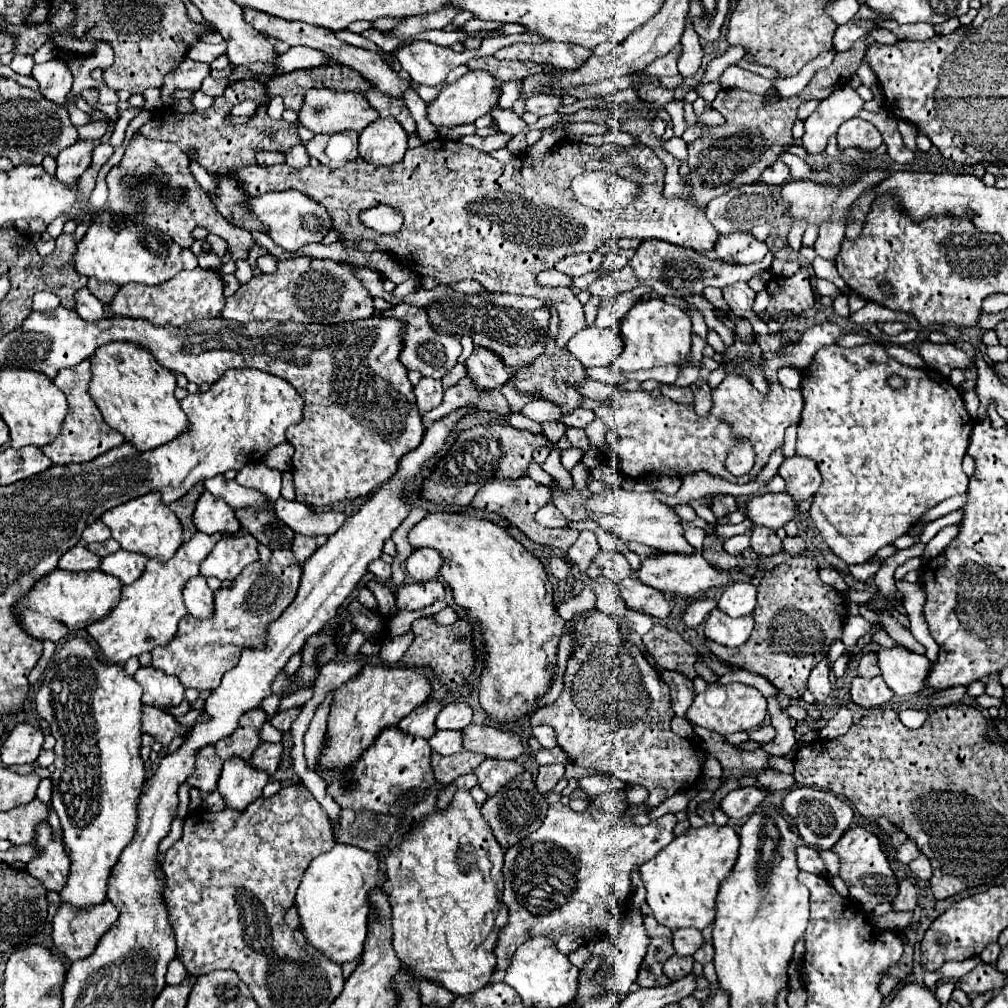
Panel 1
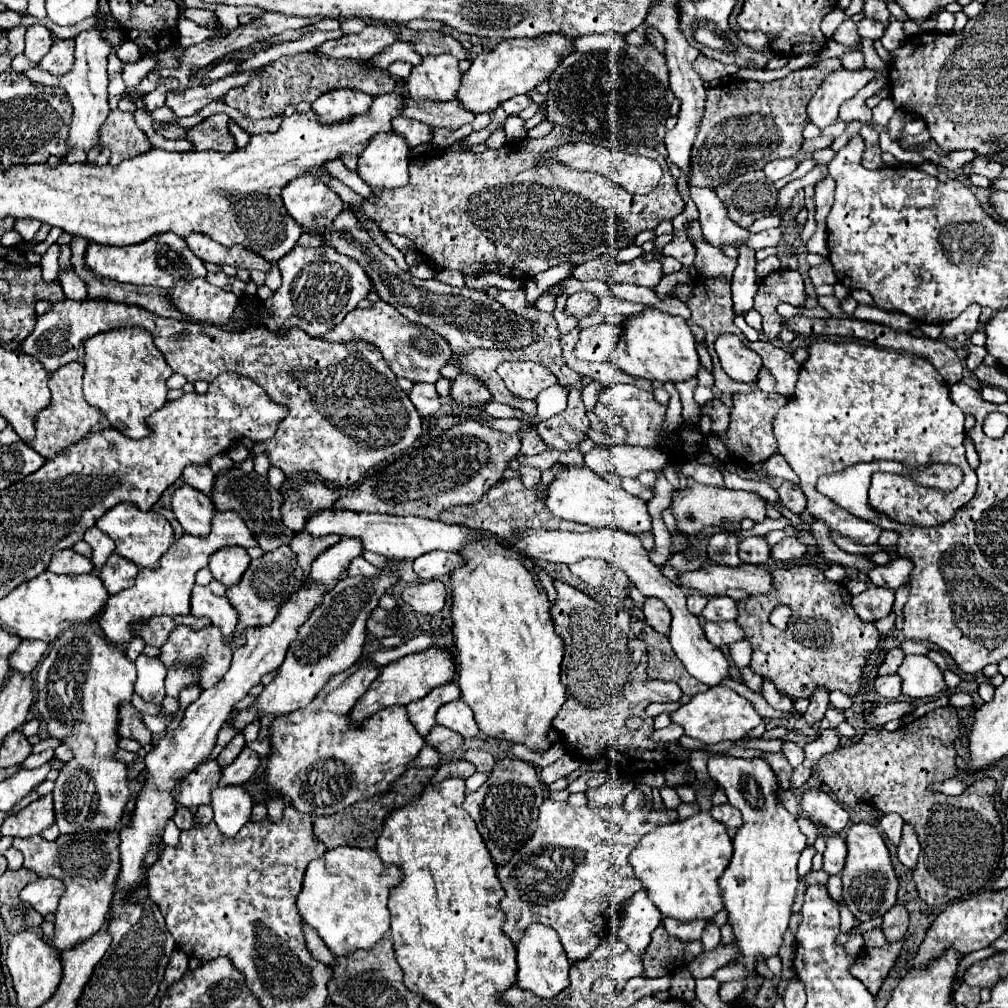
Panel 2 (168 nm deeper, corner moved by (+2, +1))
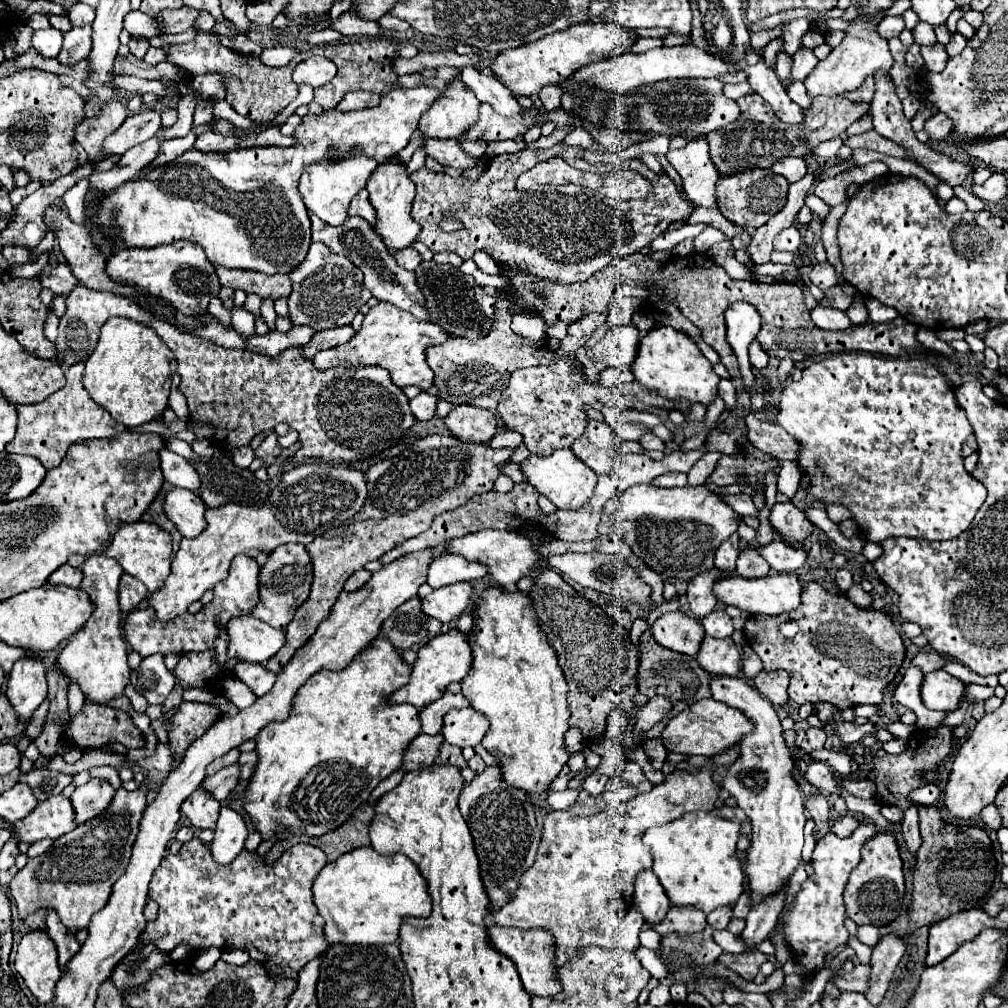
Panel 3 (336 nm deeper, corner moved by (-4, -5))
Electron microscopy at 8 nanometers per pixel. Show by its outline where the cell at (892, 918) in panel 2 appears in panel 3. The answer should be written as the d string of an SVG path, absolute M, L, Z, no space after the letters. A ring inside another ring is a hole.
M887 936L883 938L875 948L871 956L871 974L869 974L869 988L863 992L865 998L873 1004L879 1006L883 1000L889 982L893 978L893 972L905 952L905 944L901 938Z

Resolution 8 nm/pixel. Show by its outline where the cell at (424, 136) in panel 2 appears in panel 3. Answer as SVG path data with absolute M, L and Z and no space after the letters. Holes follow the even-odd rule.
M425 142L423 150L433 156L439 164L443 166L451 166L457 170L467 170L467 168L475 168L477 166L477 158L469 156L461 144L455 142Z

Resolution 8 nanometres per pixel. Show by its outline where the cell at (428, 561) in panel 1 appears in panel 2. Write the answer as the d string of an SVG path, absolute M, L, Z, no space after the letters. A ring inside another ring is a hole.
M441 550L427 552L425 556L419 556L413 562L413 570L419 576L419 580L437 580L459 566L463 566L463 558L459 554Z

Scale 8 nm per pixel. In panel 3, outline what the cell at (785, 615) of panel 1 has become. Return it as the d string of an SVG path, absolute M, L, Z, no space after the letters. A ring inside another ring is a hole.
M809 582L803 590L803 598L797 610L781 616L751 616L745 622L745 638L755 654L761 658L765 670L787 670L791 674L789 698L799 706L805 702L829 702L839 710L855 708L859 704L873 704L879 706L883 700L883 690L895 680L903 660L905 660L905 644L899 630L893 626L893 620L887 612L875 608L857 608L851 600L843 594L827 592L817 582ZM795 620L799 632L793 638L785 638L779 632L783 622Z

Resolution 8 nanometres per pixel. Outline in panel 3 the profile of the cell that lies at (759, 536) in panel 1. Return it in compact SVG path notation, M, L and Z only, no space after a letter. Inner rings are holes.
M743 550L737 558L737 568L735 572L743 578L763 578L769 574L769 564L761 558L761 554L757 550Z

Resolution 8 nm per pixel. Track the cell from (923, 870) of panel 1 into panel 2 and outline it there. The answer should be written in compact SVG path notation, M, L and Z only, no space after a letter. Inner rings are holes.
M905 824L903 828L905 836L903 836L903 842L901 846L897 848L897 858L903 866L907 866L909 870L915 870L917 868L917 858L919 858L919 842L917 842L917 836L913 832L913 828L909 824Z

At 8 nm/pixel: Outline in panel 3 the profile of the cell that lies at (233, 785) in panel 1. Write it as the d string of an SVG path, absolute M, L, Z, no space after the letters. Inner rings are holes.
M221 808L213 842L209 844L211 856L219 864L231 864L233 858L243 850L247 838L245 820L231 808Z

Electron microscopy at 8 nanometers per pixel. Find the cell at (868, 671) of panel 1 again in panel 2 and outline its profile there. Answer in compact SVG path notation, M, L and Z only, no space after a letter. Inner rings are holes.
M899 648L889 650L887 656L885 656L885 660L883 660L883 664L879 666L877 674L893 674L893 672L897 672L897 668L899 668L903 656L905 656L905 654L903 654Z

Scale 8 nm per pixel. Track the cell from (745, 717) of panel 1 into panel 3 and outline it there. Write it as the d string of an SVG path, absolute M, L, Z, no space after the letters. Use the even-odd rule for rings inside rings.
M713 698L695 702L675 718L671 718L661 734L667 752L685 754L685 756L715 756L723 750L729 750L739 744L739 738L751 730L751 720L741 710L735 710Z

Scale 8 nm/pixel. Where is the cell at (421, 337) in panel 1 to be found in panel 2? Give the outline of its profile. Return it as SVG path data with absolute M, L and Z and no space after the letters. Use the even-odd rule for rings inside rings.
M379 300L375 302L369 310L359 310L355 308L353 312L349 312L349 316L345 316L345 320L341 324L337 324L337 328L333 328L325 340L329 342L349 342L349 340L369 340L371 344L375 344L381 352L383 358L387 360L389 368L399 376L399 378L409 378L411 382L437 382L441 378L439 370L451 360L453 352L449 348L449 344L445 344L445 340L441 340L441 336L431 334L427 328L421 328L413 322L409 322L403 314L397 312L397 308L393 308L391 304Z

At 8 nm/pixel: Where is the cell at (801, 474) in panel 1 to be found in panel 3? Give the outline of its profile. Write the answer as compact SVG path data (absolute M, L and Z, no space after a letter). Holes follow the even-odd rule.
M793 502L775 504L769 514L769 522L771 522L773 530L779 534L781 542L785 542L793 548L805 546L807 538L815 530L815 526L807 520L805 512L799 510Z

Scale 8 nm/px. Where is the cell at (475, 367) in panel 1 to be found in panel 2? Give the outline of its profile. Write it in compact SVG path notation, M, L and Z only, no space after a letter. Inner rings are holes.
M461 372L451 388L451 398L463 406L477 406L483 402L489 402L491 392L485 388L485 384L477 378L473 378L467 372Z

